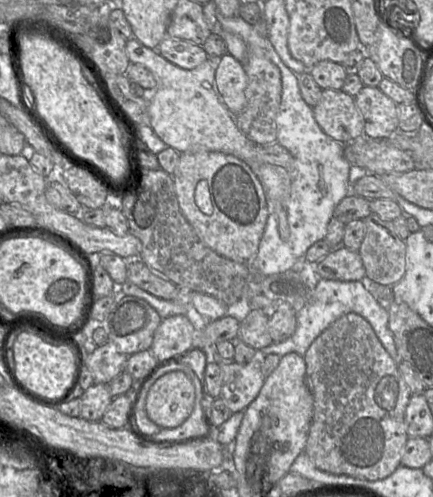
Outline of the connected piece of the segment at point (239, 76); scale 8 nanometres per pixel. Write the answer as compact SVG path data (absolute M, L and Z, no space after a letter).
M229 53L221 57L215 73L218 92L233 116L245 106L245 90L248 84L244 65Z

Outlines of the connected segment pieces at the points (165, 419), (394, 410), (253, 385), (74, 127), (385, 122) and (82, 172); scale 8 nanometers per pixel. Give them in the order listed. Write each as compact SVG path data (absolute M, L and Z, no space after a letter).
M182 371L160 376L150 387L144 404L147 417L161 428L180 426L191 414L195 388Z
M354 312L342 315L311 343L303 357L306 384L313 396L313 416L304 452L317 468L335 475L380 480L392 474L401 465L409 438L405 412L411 392L370 323Z
M260 358L246 364L235 361L219 361L222 369L220 398L232 413L244 411L258 396L265 376Z
M21 34L19 42L24 78L31 87L40 115L75 154L89 159L99 166L117 186L124 186L133 167L129 132L124 123L106 104L96 87L87 81L81 62L65 48L42 35Z
M364 86L354 97L364 121L364 136L388 139L397 130L397 104L378 87Z
M67 164L63 172L63 180L82 204L83 209L101 208L105 204L108 192L103 184L85 168Z

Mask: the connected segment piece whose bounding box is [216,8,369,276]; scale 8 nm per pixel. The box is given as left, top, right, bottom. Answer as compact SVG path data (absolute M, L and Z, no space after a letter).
M216 8L219 31L239 35L246 45L257 45L265 49L265 56L281 72L282 95L276 117L277 143L289 151L293 163L289 169L291 176L290 193L287 200L287 221L290 229L289 240L281 239L278 218L274 213L268 216L258 251L250 262L252 276L269 276L284 272L303 260L306 251L317 241L325 239L327 226L333 217L335 207L351 193L351 186L369 172L365 168L351 166L344 156L344 144L325 134L316 122L313 108L302 98L298 75L281 60L268 37L262 37L253 25L241 16L224 17Z

